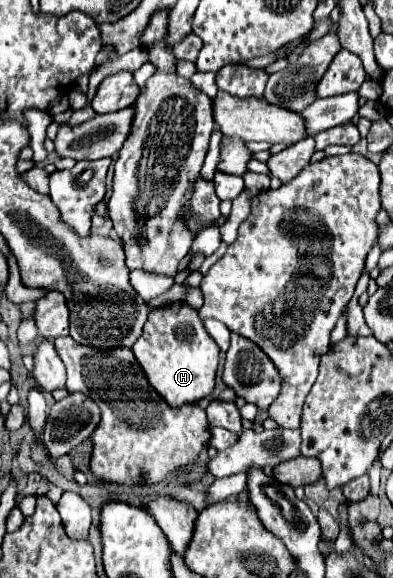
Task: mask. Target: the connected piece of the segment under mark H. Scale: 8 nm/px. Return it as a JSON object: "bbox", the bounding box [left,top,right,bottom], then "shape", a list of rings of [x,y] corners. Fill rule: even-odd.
{"bbox":[132,301,218,407],"shape":[[[184,301],[152,309],[144,323],[144,331],[134,343],[132,351],[142,371],[146,373],[148,383],[166,403],[174,407],[184,403],[198,403],[214,389],[214,375],[218,369],[218,345],[206,333],[198,311]]]}

